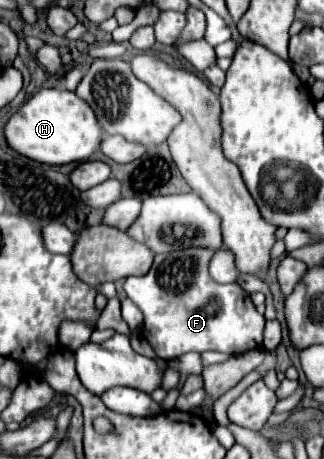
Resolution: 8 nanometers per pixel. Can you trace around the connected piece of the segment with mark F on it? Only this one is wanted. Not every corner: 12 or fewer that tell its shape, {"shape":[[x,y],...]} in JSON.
{"shape":[[213,252],[157,254],[123,284],[163,360],[263,346],[263,316]]}

